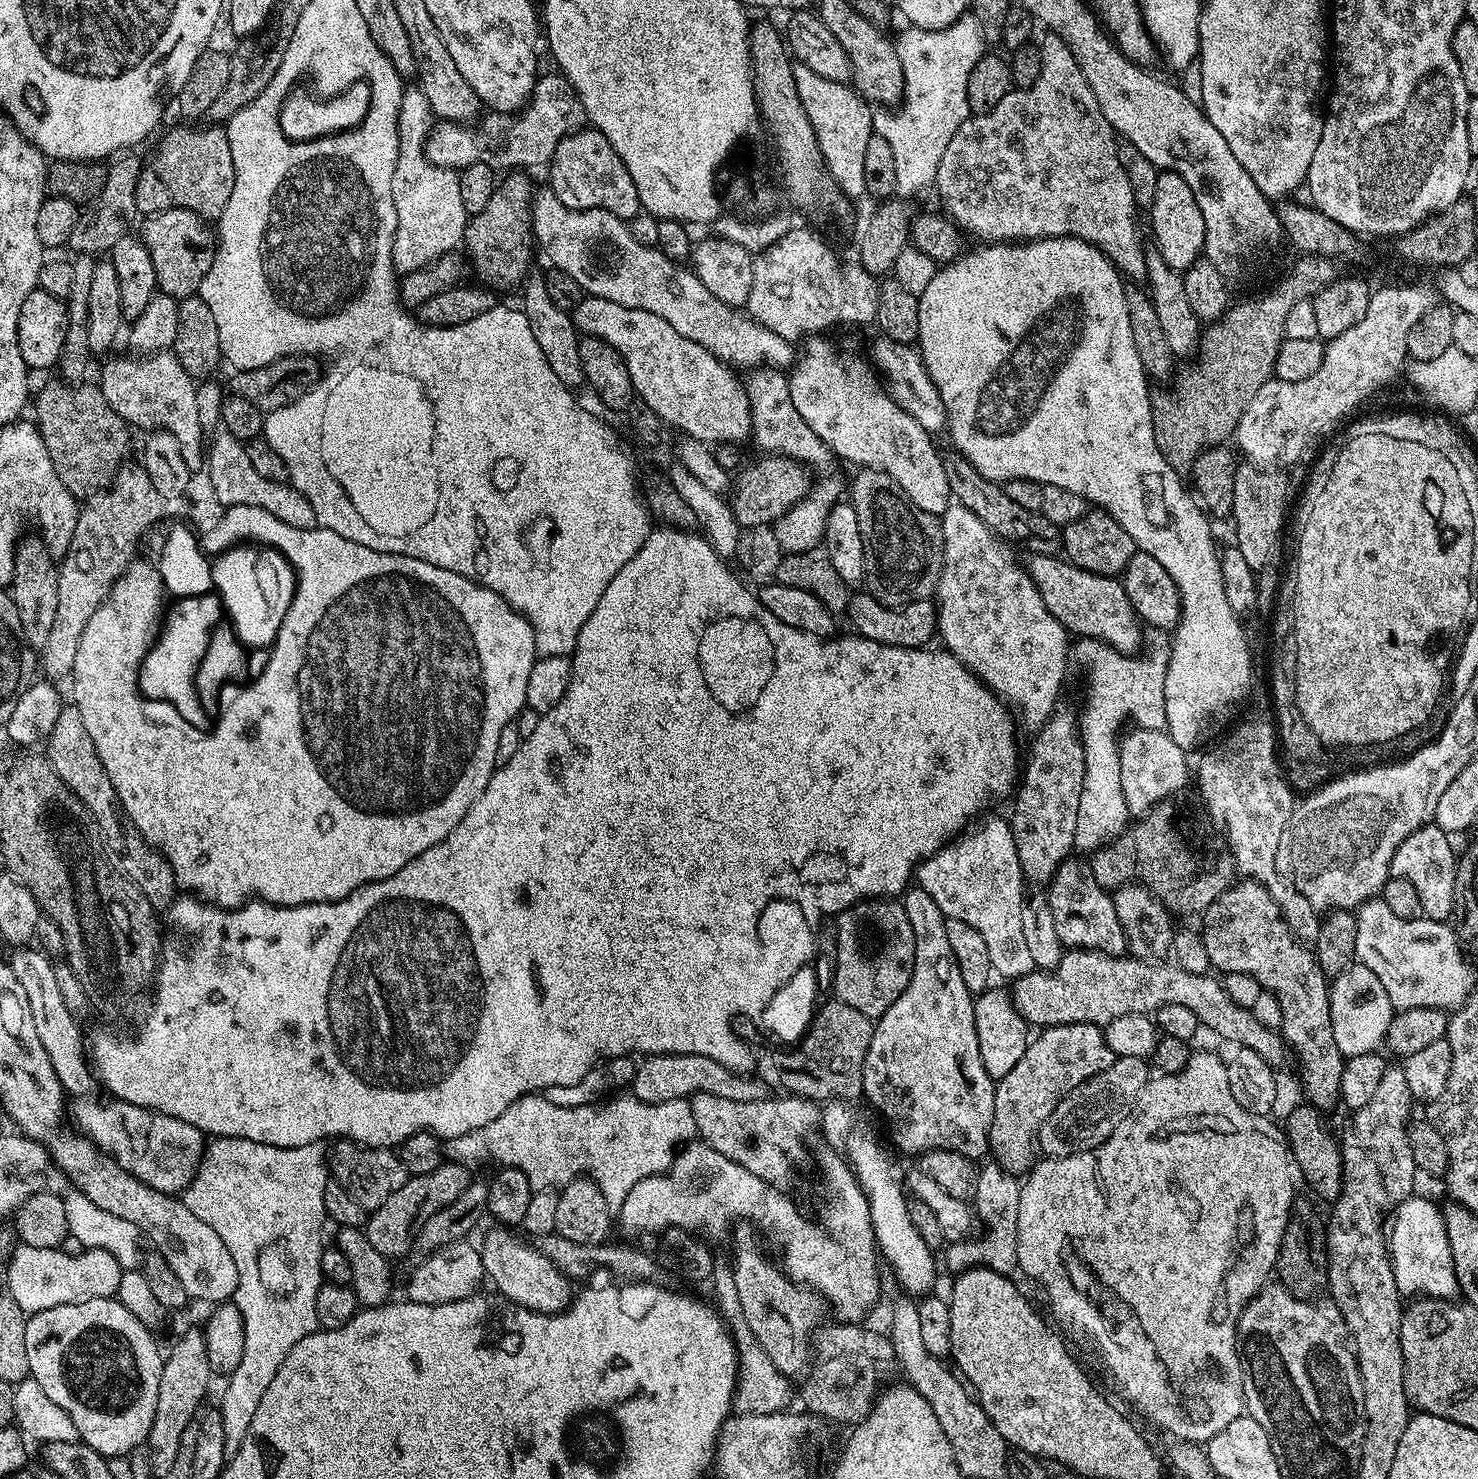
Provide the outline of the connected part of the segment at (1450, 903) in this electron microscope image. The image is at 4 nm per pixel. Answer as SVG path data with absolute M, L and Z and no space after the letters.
M1435 822L1423 824L1418 830L1414 830L1398 846L1398 850L1392 859L1392 876L1406 878L1406 882L1414 885L1418 890L1418 899L1422 902L1424 916L1429 920L1449 919L1448 915L1455 913L1458 908L1456 894L1456 865L1458 852L1452 849L1449 833L1443 832Z

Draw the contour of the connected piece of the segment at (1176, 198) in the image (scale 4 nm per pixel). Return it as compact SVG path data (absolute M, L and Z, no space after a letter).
M1161 171L1158 175L1158 186L1154 186L1154 202L1150 209L1152 215L1152 236L1156 239L1155 247L1160 257L1181 274L1188 271L1188 267L1201 259L1206 238L1206 225L1202 212L1198 208L1198 201L1190 186L1179 174Z

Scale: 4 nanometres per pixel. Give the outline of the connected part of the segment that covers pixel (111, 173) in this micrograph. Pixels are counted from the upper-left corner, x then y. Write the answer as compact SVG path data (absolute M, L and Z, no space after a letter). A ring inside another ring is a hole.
M124 154L113 159L108 164L106 174L106 186L102 186L102 194L96 199L91 209L92 217L81 218L74 226L74 234L70 234L67 247L73 248L73 253L99 257L101 254L111 253L114 242L118 238L129 235L132 223L138 219L136 210L136 183L140 177L142 160L132 156L136 154ZM99 252L104 252L100 253Z

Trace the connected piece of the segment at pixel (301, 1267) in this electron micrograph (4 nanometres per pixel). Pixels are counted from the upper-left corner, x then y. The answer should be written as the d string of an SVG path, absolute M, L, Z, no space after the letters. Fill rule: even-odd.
M218 1136L205 1147L204 1157L200 1159L198 1170L182 1193L182 1199L190 1210L190 1214L202 1218L202 1222L206 1222L206 1226L210 1226L217 1232L218 1238L222 1238L222 1242L226 1242L226 1250L230 1250L230 1258L234 1258L234 1266L238 1266L238 1287L234 1290L234 1296L236 1296L234 1303L245 1322L245 1356L238 1368L227 1377L228 1385L224 1388L224 1401L218 1404L218 1410L222 1414L222 1424L226 1429L226 1454L229 1458L238 1454L238 1450L250 1430L250 1422L254 1422L254 1410L258 1410L258 1402L262 1402L262 1394L266 1394L266 1386L270 1386L270 1382L274 1382L274 1374L278 1374L278 1366L282 1366L286 1354L290 1354L290 1350L294 1350L294 1346L298 1342L302 1342L302 1338L306 1338L320 1328L318 1290L321 1284L325 1283L322 1274L322 1250L326 1247L325 1241L320 1241L320 1231L323 1230L324 1224L326 1225L324 1195L330 1179L328 1152L324 1147L323 1143L317 1142L297 1148L279 1148L262 1142L250 1142L246 1138L237 1136Z

